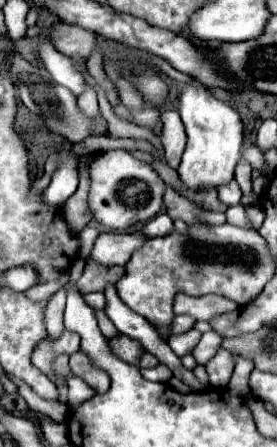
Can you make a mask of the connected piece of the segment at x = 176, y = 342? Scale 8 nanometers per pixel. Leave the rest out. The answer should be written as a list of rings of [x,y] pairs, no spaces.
[[[190,330],[190,332],[180,334],[180,336],[170,336],[170,338],[168,338],[168,346],[182,358],[184,354],[192,352],[192,348],[198,344],[200,336],[202,336],[202,334],[196,332],[196,330]]]

